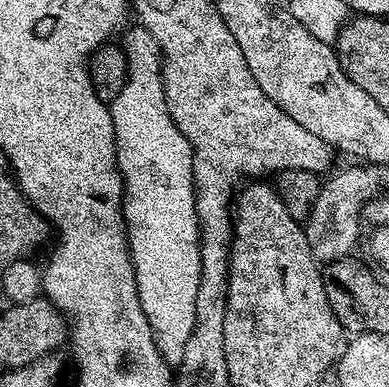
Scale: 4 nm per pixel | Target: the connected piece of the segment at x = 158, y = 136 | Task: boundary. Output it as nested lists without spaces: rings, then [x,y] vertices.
[[[131,26],[126,29],[127,44],[127,81],[121,86],[121,94],[116,100],[110,101],[111,117],[113,118],[113,130],[115,131],[115,153],[119,163],[119,173],[123,175],[123,221],[127,223],[127,246],[131,249],[131,261],[135,271],[135,281],[139,291],[141,310],[145,310],[145,318],[149,318],[149,326],[153,330],[153,338],[167,363],[179,366],[185,354],[185,344],[189,342],[189,336],[193,331],[194,315],[196,313],[197,286],[201,279],[201,246],[199,245],[199,219],[195,213],[195,178],[193,176],[193,150],[191,144],[177,130],[173,118],[169,114],[169,106],[165,102],[165,86],[163,85],[163,55],[157,46],[157,38],[149,34],[141,26]]]

